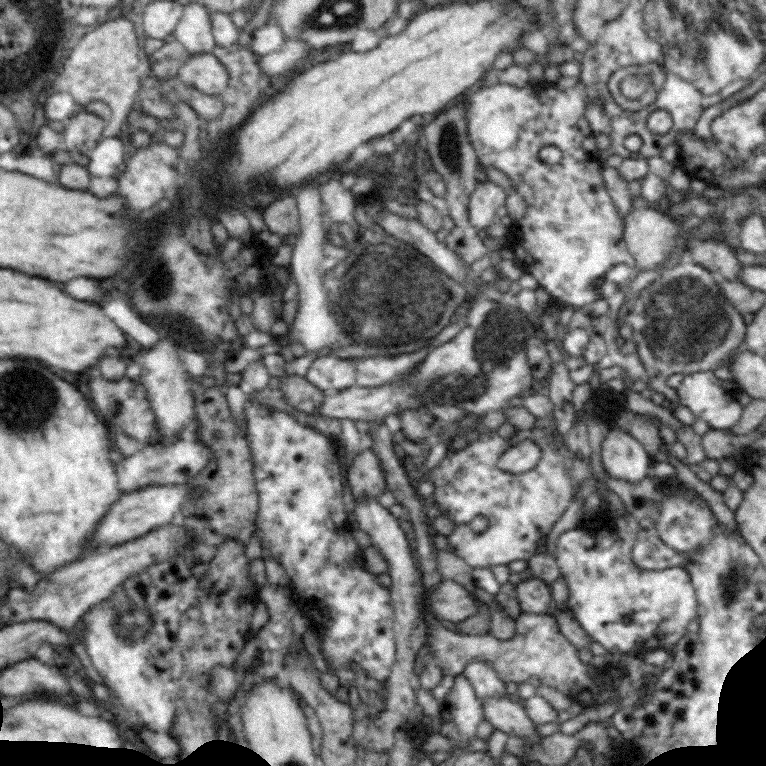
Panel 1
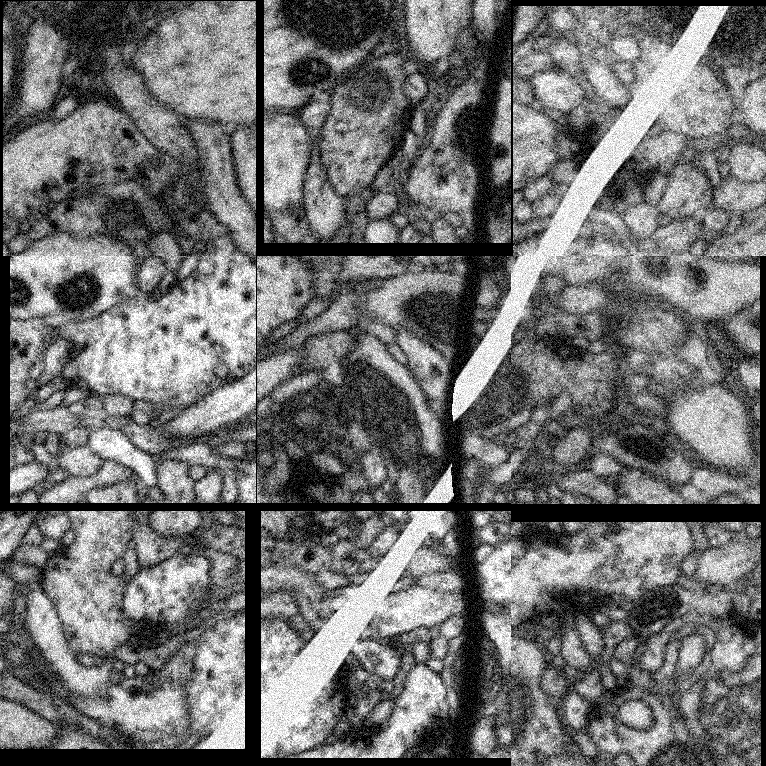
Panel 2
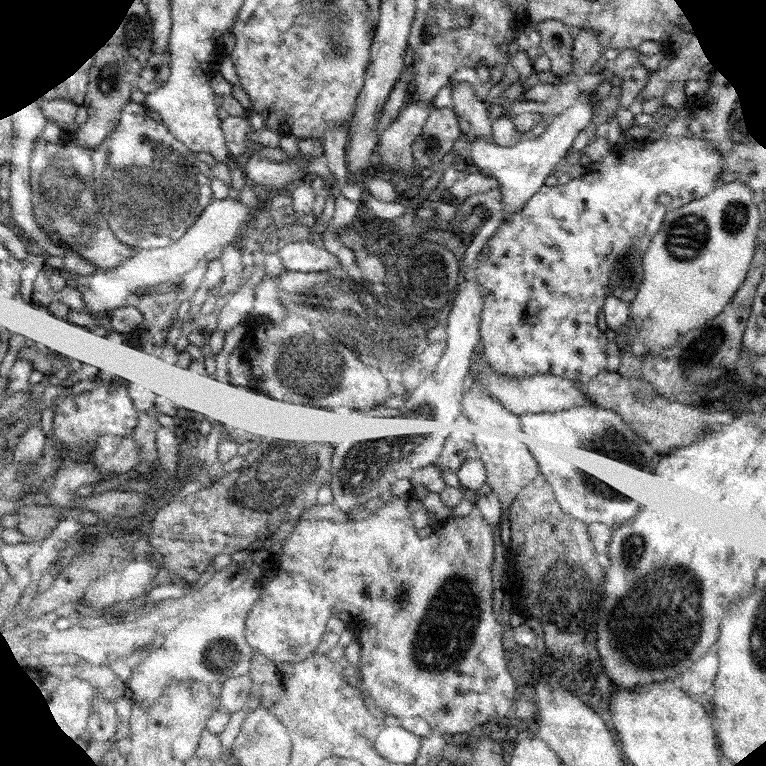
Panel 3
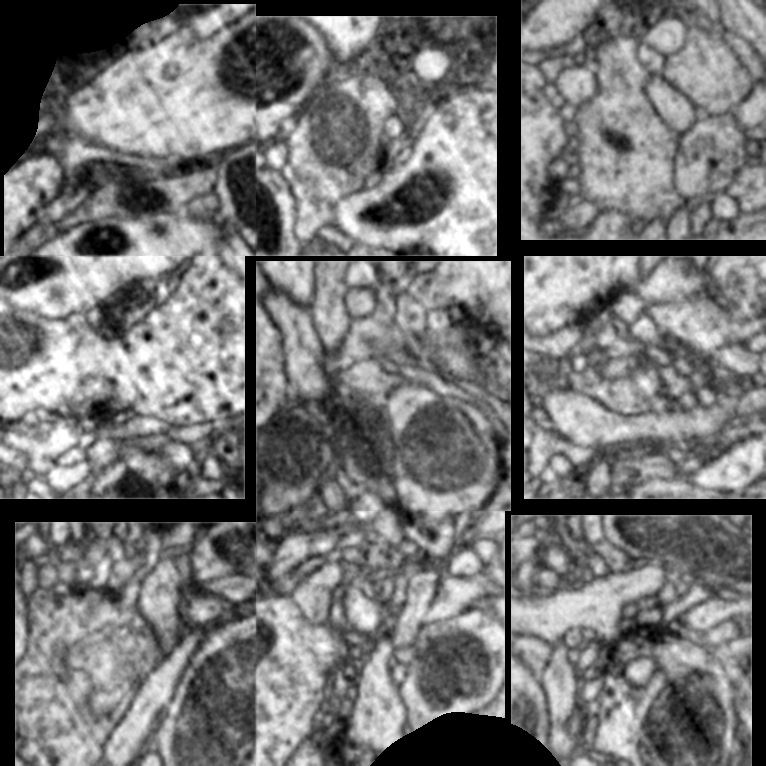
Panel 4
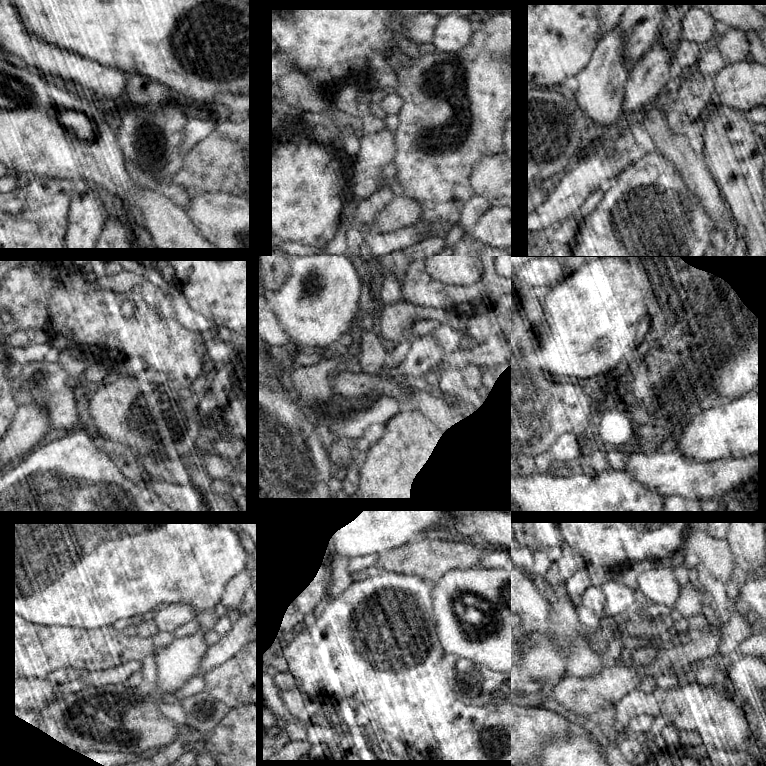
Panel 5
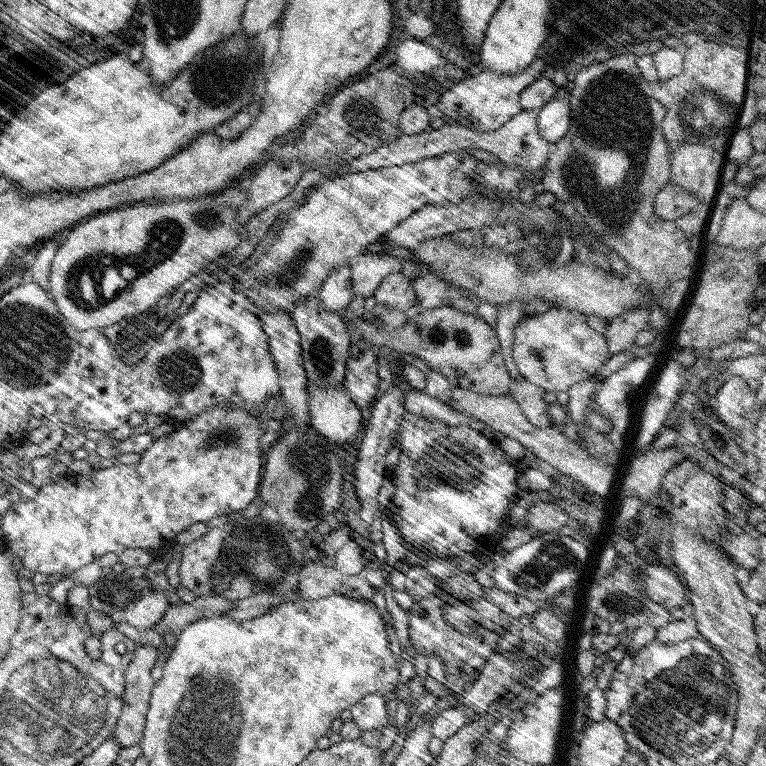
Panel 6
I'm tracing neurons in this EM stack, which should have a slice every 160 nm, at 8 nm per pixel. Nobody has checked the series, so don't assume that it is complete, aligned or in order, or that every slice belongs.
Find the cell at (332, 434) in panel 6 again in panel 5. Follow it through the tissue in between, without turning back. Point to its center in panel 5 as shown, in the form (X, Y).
(599, 93)

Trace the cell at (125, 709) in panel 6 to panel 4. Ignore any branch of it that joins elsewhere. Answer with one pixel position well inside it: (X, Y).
(159, 603)

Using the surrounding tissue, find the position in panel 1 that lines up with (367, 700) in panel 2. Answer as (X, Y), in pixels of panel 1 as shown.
(696, 446)

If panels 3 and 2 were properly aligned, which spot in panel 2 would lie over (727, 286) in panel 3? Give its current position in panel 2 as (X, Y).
(71, 233)

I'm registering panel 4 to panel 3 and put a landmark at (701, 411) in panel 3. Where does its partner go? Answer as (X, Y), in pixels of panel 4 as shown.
(165, 160)

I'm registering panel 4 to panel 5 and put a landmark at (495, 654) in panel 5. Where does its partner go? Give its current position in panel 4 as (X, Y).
(107, 288)

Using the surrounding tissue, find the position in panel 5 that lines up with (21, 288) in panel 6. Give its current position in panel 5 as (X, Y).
(427, 580)

